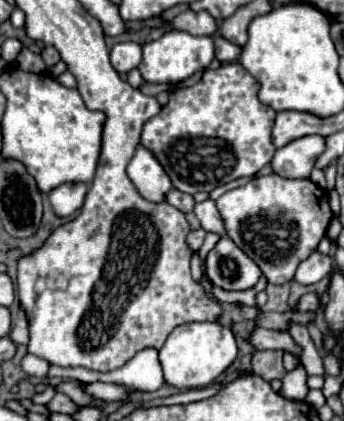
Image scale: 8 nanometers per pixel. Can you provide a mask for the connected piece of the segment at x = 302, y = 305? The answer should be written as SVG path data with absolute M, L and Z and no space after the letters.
M307 293L299 301L299 311L317 311L321 307L321 297L317 293Z

